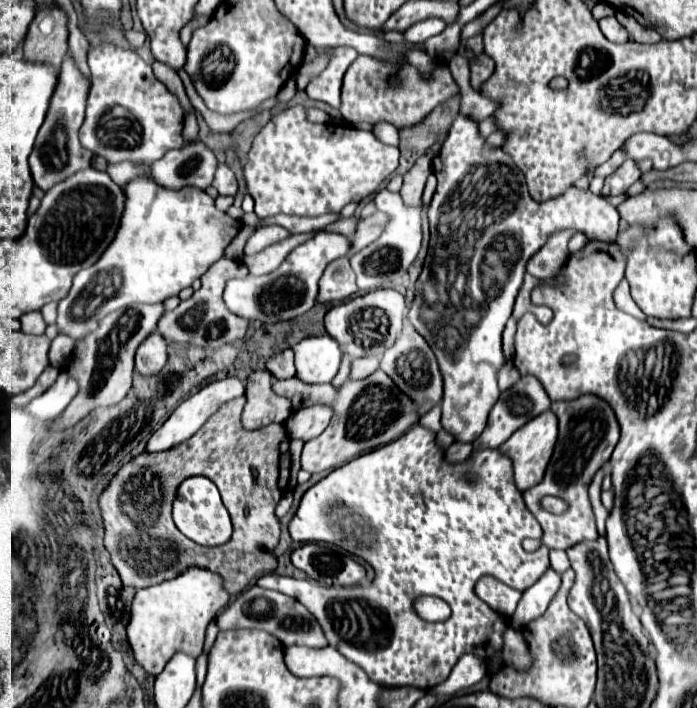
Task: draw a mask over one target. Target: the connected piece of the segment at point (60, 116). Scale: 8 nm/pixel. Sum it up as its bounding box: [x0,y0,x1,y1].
[30,56,94,192]

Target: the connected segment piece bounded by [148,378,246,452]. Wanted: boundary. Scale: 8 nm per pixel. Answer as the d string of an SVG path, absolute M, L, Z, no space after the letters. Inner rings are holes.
M222 378L222 380L214 380L206 386L202 386L194 396L186 398L174 412L172 416L162 424L162 428L156 430L156 434L150 436L150 442L148 442L148 452L162 452L162 450L170 450L172 446L178 446L182 442L186 442L188 438L192 438L208 420L210 416L226 402L230 402L232 398L238 398L238 396L244 396L246 388L244 388L244 382L240 382L238 378Z

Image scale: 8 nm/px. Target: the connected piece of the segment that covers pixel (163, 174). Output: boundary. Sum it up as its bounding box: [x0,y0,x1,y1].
[152,142,216,190]

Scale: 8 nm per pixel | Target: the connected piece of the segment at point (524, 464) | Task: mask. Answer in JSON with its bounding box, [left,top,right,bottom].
[498,410,558,492]

